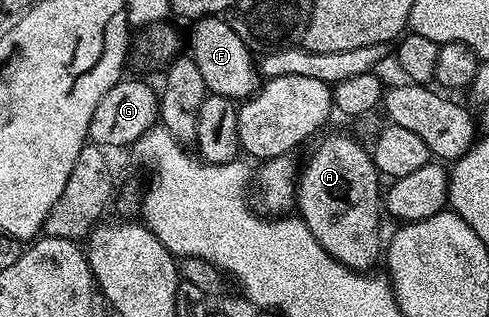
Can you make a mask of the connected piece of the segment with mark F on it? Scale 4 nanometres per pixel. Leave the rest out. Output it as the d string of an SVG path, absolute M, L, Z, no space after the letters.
M221 16L196 19L192 26L193 35L189 38L193 45L191 56L195 64L199 64L199 72L203 72L210 94L244 100L254 93L259 86L259 66L254 51L249 50L239 36L235 36L235 28L231 28L231 24Z

